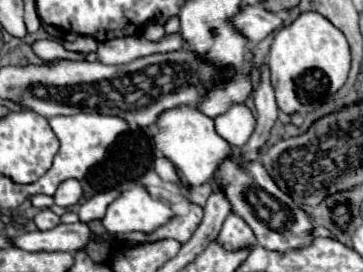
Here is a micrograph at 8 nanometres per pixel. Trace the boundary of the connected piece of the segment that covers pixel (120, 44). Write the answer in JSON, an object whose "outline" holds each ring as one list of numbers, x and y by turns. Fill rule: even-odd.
{"outline":[[165,33,159,41,147,41,143,35,131,35,131,37,117,37,99,43,97,59,109,65,123,65,137,57,145,57,153,53,169,53,183,47,185,47,185,39,181,39,181,33,173,33,173,35]]}

